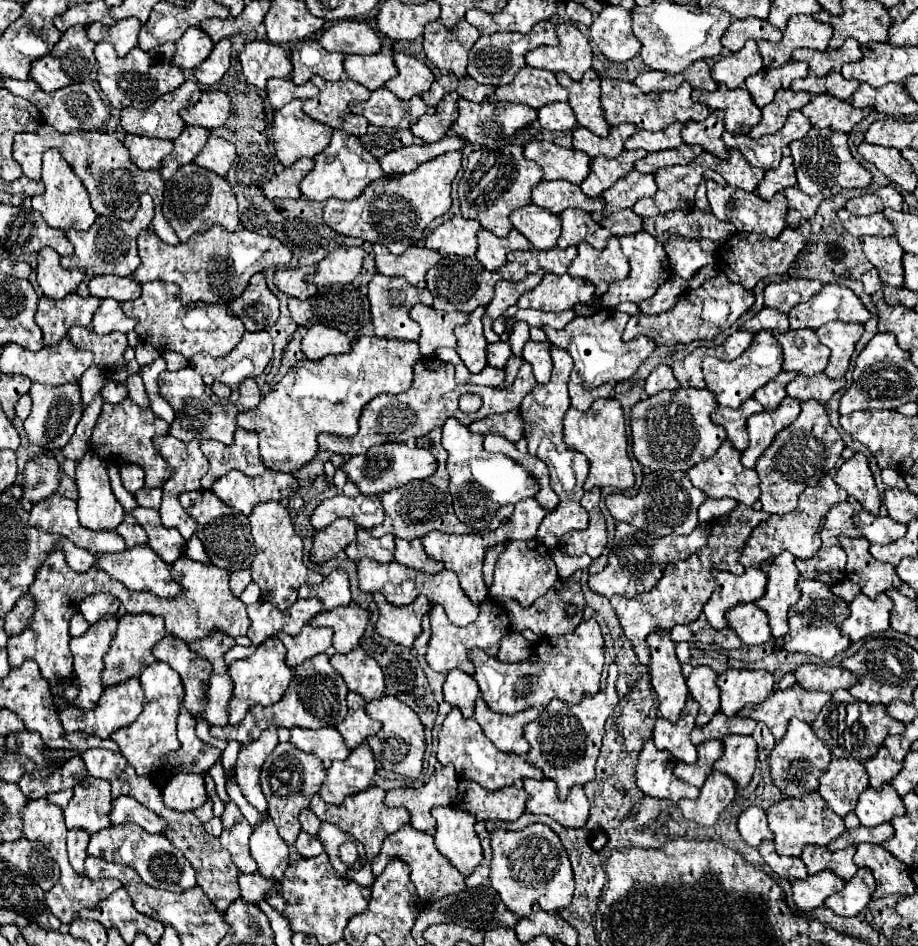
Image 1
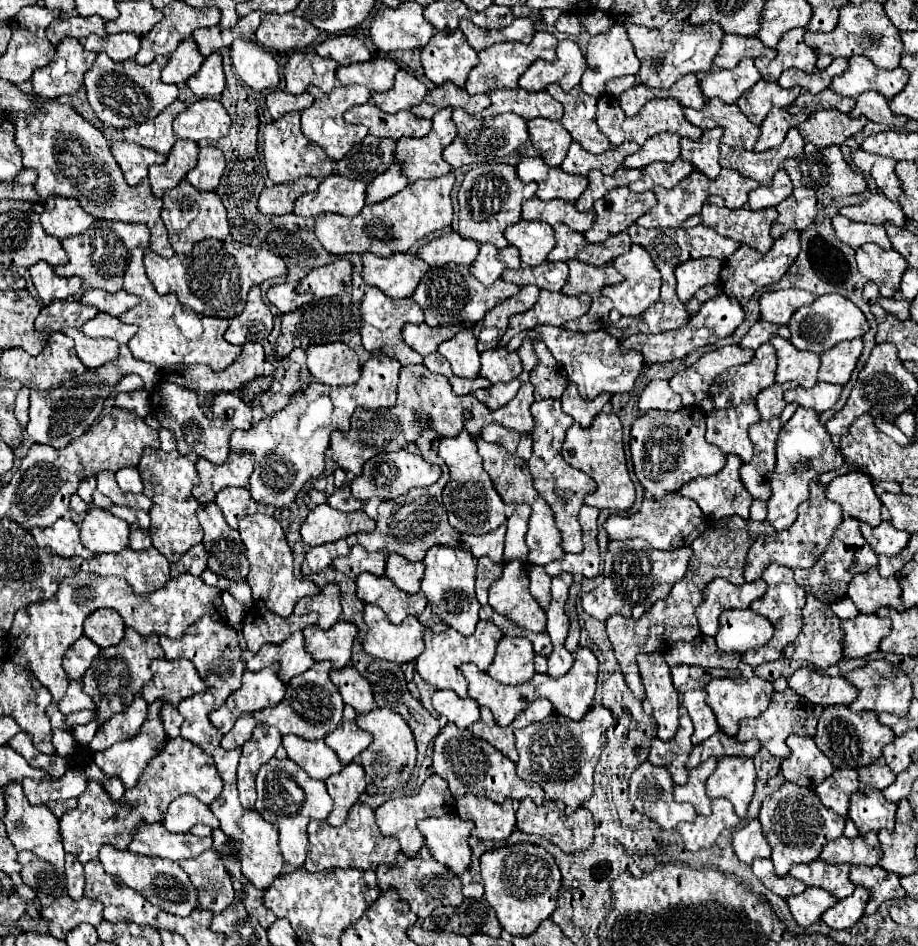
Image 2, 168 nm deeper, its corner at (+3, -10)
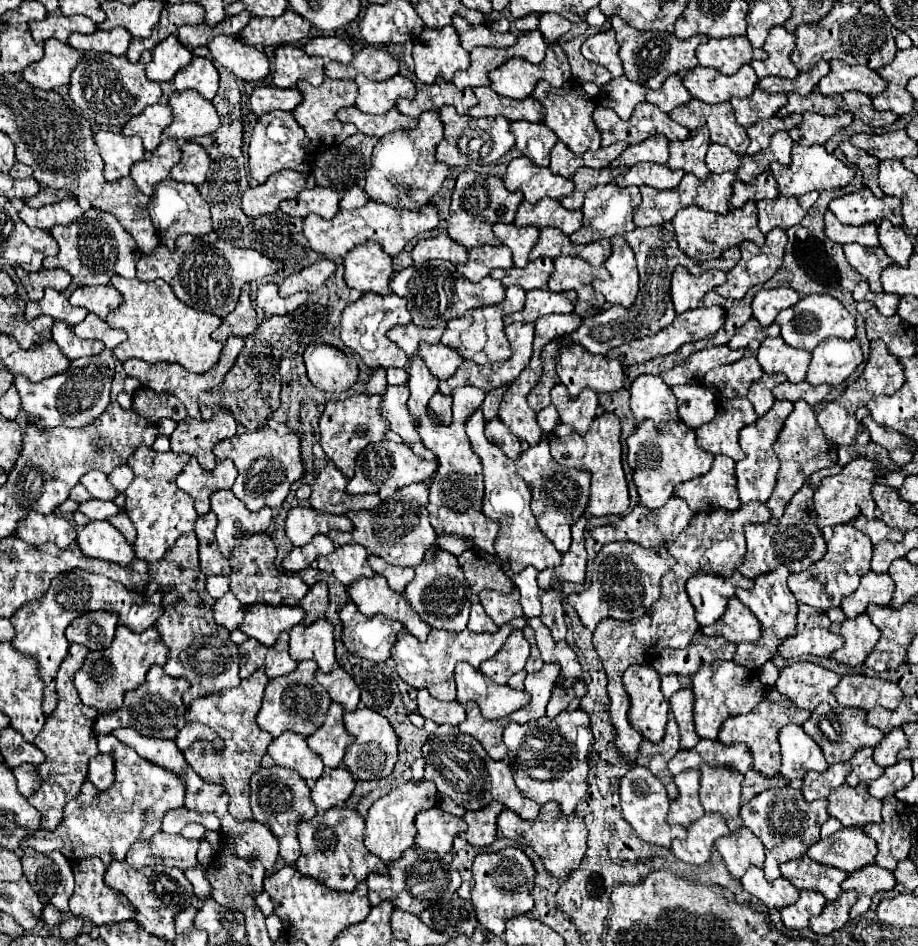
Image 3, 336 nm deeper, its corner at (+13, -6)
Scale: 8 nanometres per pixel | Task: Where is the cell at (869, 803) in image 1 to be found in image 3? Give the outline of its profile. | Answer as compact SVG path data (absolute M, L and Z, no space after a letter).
M843 783L829 793L827 811L845 827L863 827L865 823L879 823L881 801L869 795L867 783L859 783L857 787L849 787L847 783Z

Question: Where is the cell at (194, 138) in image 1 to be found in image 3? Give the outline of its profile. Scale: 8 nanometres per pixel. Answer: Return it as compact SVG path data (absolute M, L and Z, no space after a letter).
M165 139L147 159L143 159L131 167L131 179L135 181L135 185L141 193L151 197L155 185L169 177L171 167L177 165L179 159L181 159L181 151L179 151L177 141Z

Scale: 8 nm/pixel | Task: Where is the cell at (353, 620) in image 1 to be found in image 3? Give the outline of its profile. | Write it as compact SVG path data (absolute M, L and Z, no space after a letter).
M317 619L313 625L295 625L291 631L289 655L295 661L313 659L319 669L331 673L335 669L335 645L333 645L333 625L327 619Z

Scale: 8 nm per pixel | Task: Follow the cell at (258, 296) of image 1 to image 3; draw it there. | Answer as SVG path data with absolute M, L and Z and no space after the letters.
M243 289L241 297L237 301L237 307L223 319L221 327L213 333L213 339L219 341L219 343L225 343L229 335L247 337L255 329L257 329L257 313L255 313L255 309L251 305L249 291Z

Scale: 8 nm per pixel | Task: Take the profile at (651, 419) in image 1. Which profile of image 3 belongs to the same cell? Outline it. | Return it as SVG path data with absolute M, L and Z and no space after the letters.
M683 421L667 423L663 431L655 431L655 425L651 423L639 423L635 435L627 439L627 447L627 463L633 471L633 481L637 485L639 499L647 509L663 507L665 501L673 497L675 485L705 475L713 463L713 455L707 455L701 447L697 447L695 431L689 429Z

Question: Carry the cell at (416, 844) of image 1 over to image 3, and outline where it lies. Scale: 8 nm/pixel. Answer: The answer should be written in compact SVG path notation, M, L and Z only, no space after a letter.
M409 847L397 861L389 863L389 873L383 875L369 875L367 887L369 887L369 903L375 907L381 901L391 901L397 909L409 911L419 915L423 909L435 905L435 903L447 903L451 895L461 887L461 875L455 871L445 859L431 851L423 851L419 847Z

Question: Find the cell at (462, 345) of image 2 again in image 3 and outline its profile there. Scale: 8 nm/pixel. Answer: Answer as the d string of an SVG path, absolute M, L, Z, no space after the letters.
M419 343L417 349L417 357L421 357L425 361L425 365L429 367L431 375L437 377L439 381L449 379L459 365L465 361L455 349L445 347L445 345L429 345L429 343Z

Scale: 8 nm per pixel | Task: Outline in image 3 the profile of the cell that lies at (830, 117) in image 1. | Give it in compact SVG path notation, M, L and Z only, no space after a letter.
M839 111L831 117L805 113L803 123L799 127L791 129L789 135L799 145L823 145L835 131L847 127L851 121L853 121L853 115L845 113L845 111Z

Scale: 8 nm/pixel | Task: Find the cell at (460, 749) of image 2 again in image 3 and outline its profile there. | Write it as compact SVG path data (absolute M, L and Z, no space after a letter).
M439 725L437 731L429 735L427 743L423 745L423 757L427 763L425 779L433 781L441 795L451 797L457 805L465 807L467 811L477 811L489 805L491 801L499 801L507 809L515 811L521 819L531 821L539 815L539 805L519 795L519 789L513 783L509 765L505 761L493 761L477 739L471 739L469 735L459 733L457 727Z

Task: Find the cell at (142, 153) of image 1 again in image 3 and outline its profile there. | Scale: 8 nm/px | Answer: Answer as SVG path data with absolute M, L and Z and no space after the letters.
M99 131L93 135L93 139L105 163L103 175L109 181L127 177L131 165L145 159L145 149L139 137L125 137L121 133Z

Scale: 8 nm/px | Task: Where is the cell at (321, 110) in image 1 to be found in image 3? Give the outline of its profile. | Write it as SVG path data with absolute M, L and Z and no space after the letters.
M325 79L323 85L319 87L311 87L309 83L303 85L303 81L297 83L297 89L301 91L303 95L303 101L297 105L297 109L293 111L293 117L295 121L303 127L303 131L307 133L309 141L315 145L315 147L331 147L331 145L339 145L341 141L345 141L347 137L355 135L357 133L357 127L355 125L345 125L341 123L335 113L337 109L341 107L351 107L355 103L355 97L357 97L357 87L353 81L335 81L335 79Z

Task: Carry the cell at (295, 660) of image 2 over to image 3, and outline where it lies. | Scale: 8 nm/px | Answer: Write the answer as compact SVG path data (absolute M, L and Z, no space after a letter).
M281 633L277 643L271 647L264 646L256 639L247 639L238 646L241 679L249 677L261 667L271 679L279 675L289 675L291 671L295 671L297 663L289 657L287 647L289 647L287 633Z

